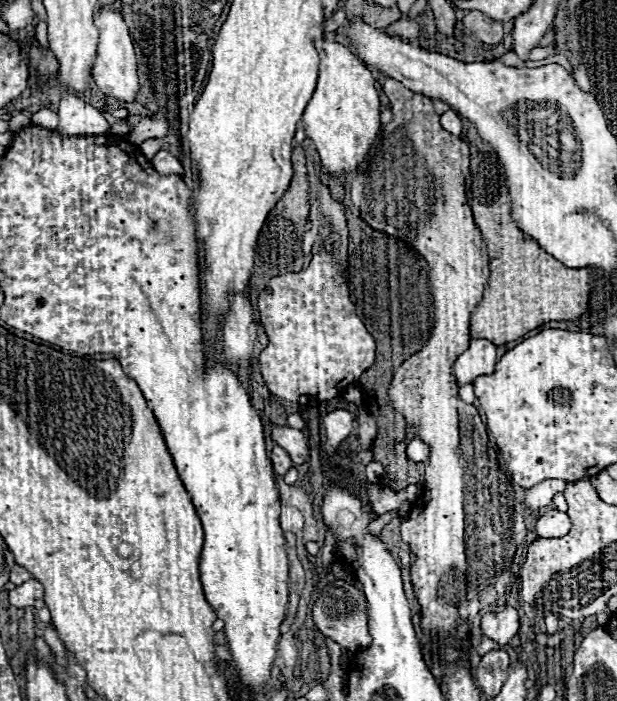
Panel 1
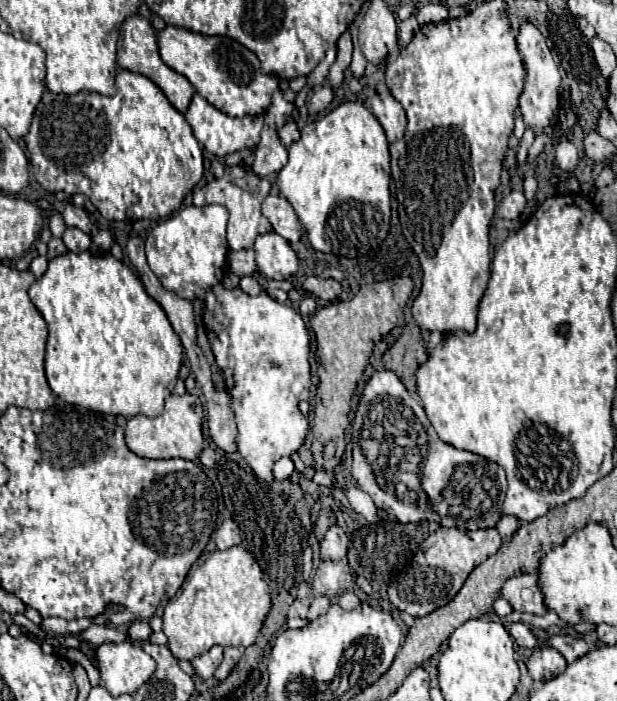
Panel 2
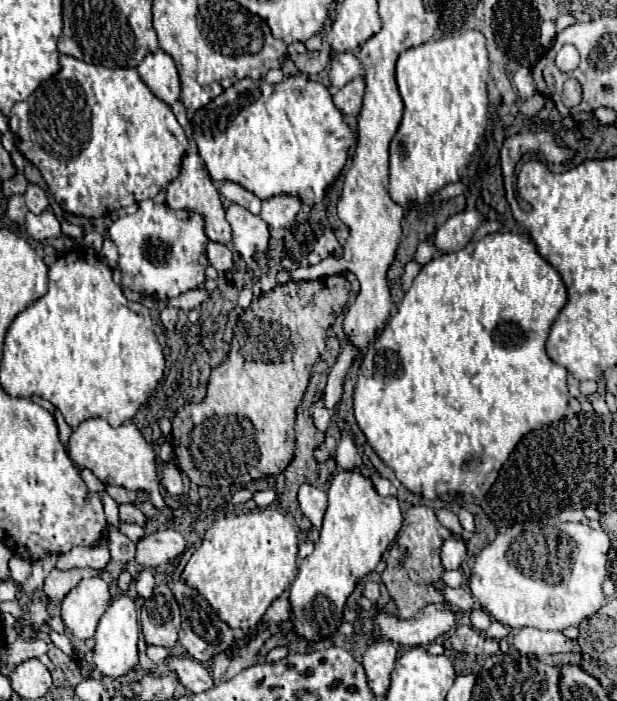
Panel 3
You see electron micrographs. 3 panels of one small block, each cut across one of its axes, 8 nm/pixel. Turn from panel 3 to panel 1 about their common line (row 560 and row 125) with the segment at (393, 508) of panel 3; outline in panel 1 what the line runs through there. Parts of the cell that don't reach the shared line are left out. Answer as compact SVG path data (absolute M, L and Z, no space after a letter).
M326 38L314 40L320 54L320 76L302 118L306 136L316 144L318 156L330 174L352 172L364 160L380 130L380 98L372 72L342 44Z

